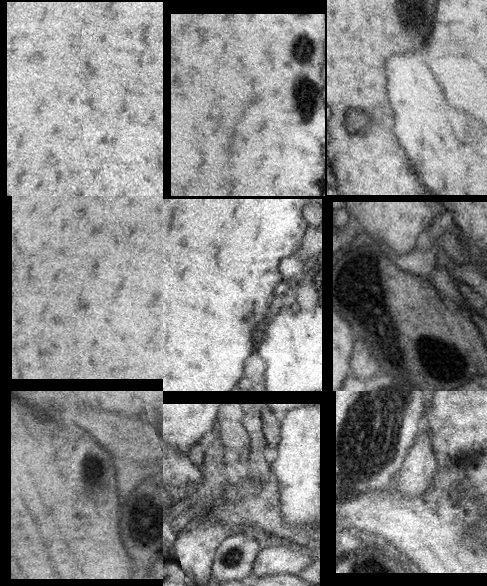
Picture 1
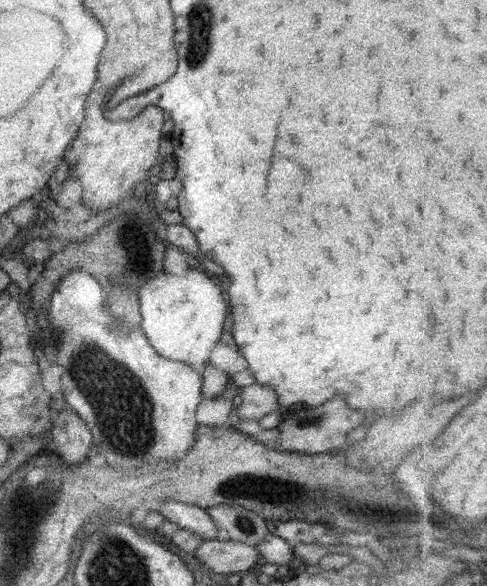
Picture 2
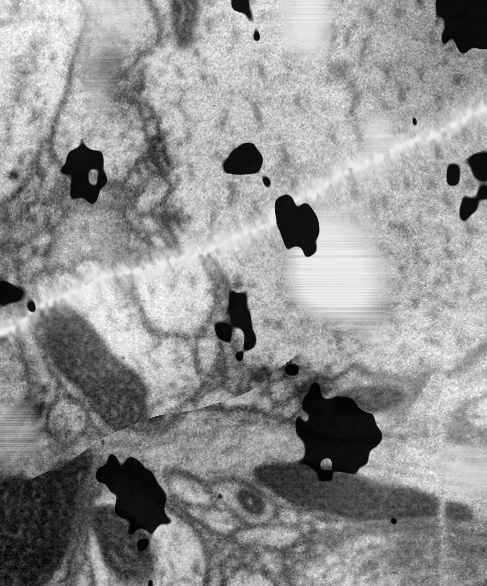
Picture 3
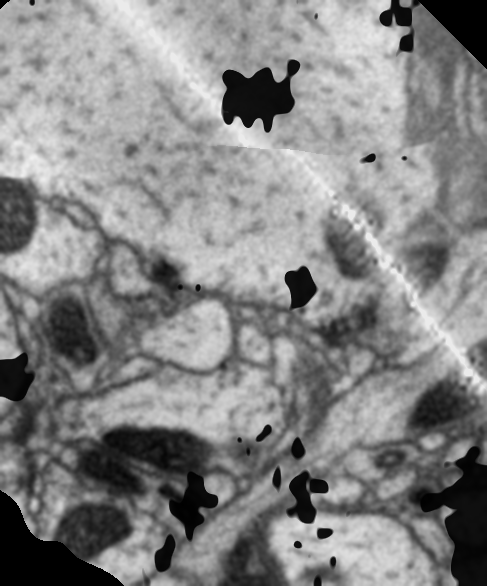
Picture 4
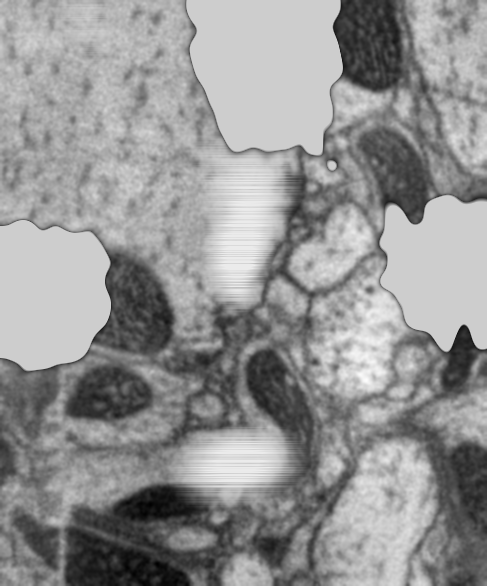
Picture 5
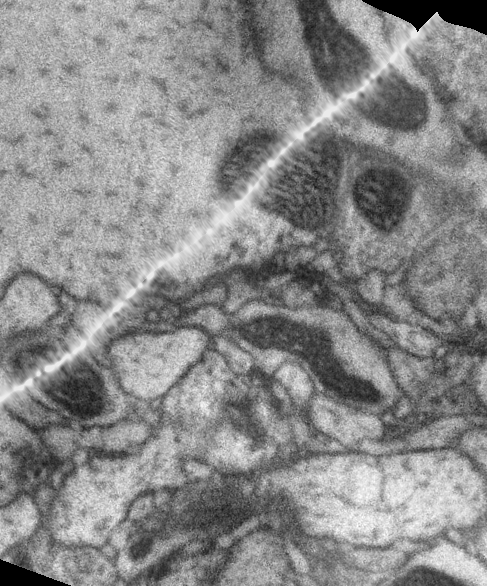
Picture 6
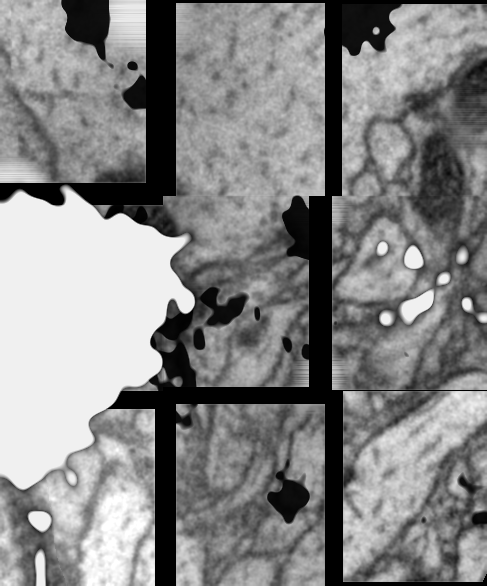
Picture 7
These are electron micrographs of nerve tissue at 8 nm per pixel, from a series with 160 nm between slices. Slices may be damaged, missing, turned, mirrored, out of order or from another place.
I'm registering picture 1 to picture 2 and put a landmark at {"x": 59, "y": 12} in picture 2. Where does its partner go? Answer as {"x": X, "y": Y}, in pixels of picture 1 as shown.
{"x": 431, "y": 24}

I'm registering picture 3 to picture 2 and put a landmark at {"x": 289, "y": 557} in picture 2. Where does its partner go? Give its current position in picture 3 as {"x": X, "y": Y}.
{"x": 307, "y": 547}

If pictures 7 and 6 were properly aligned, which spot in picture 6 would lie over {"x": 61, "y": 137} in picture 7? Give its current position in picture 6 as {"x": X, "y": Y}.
{"x": 223, "y": 69}

